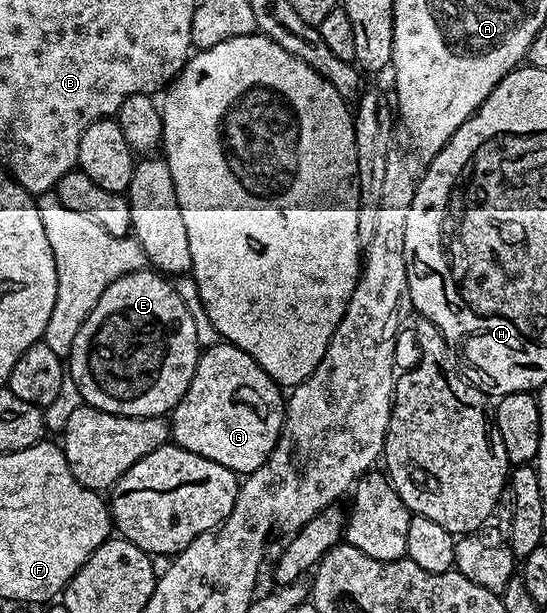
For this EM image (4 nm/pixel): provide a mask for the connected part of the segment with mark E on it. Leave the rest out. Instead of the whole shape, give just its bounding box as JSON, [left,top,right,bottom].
[68,267,200,417]

